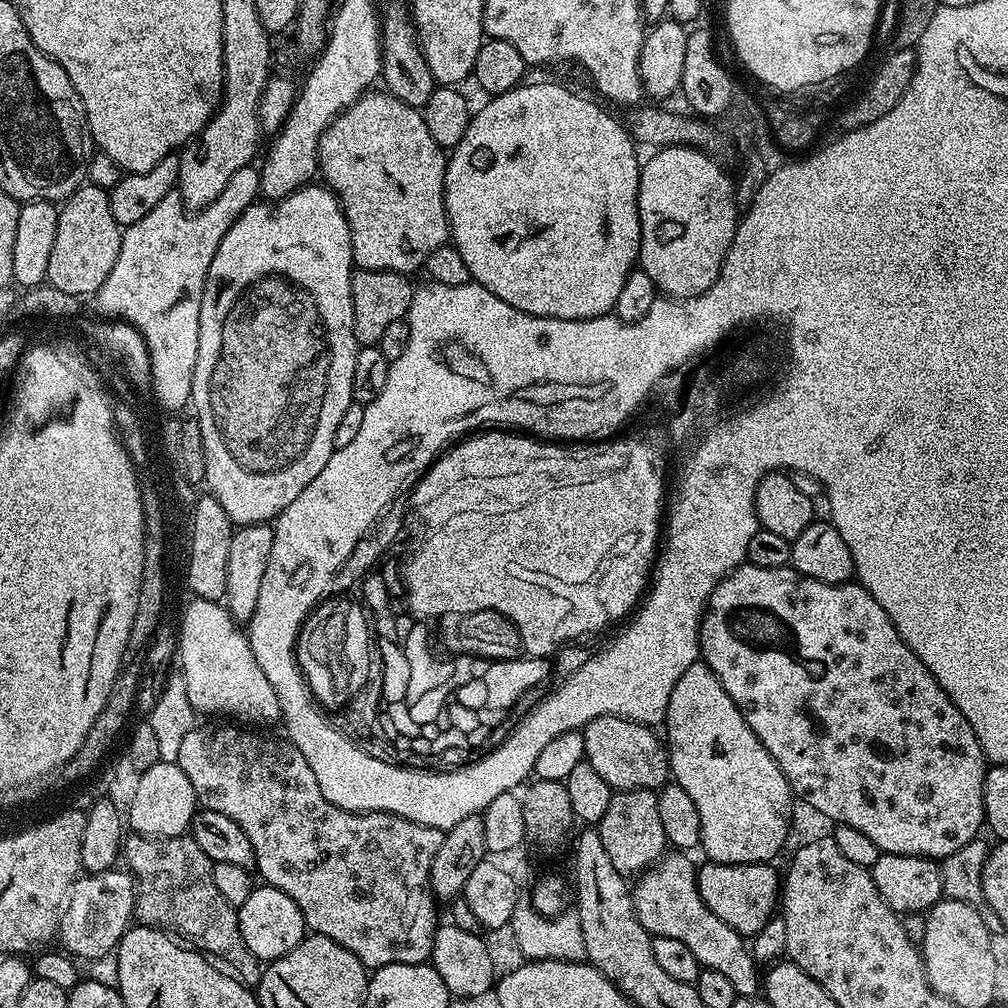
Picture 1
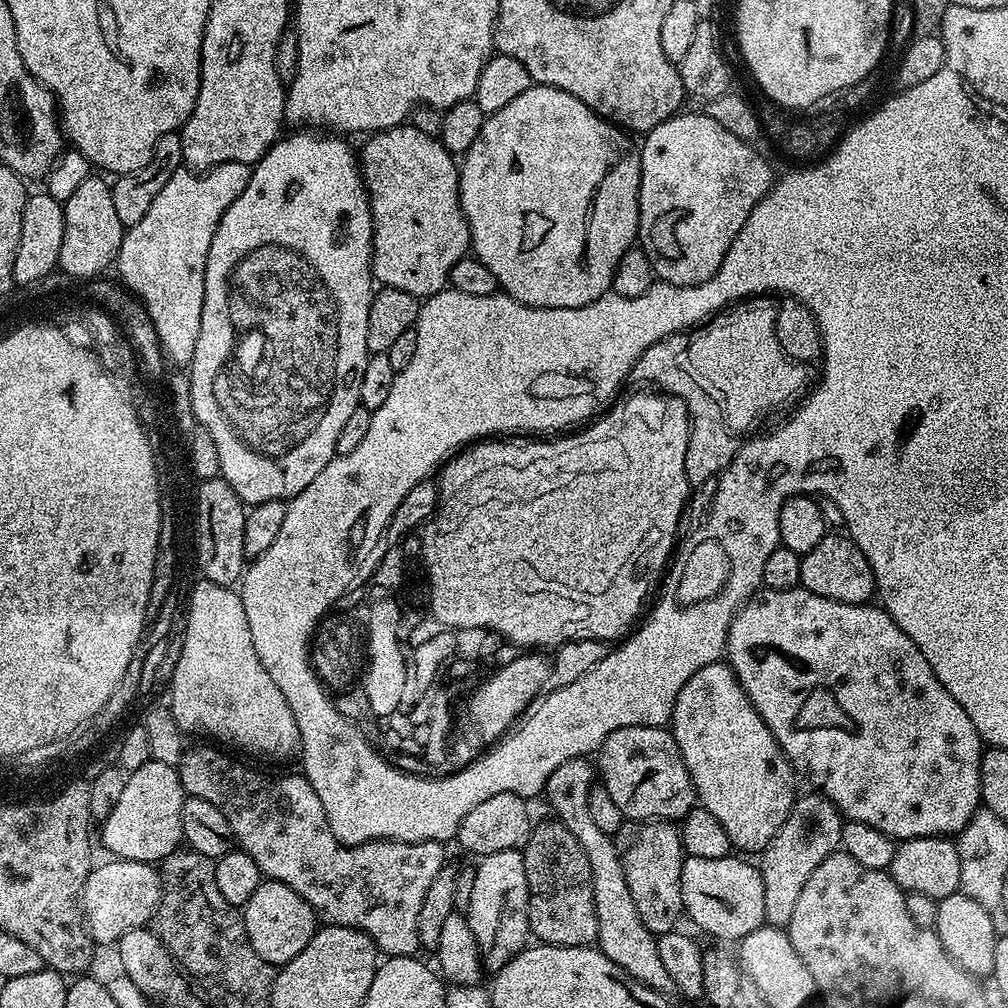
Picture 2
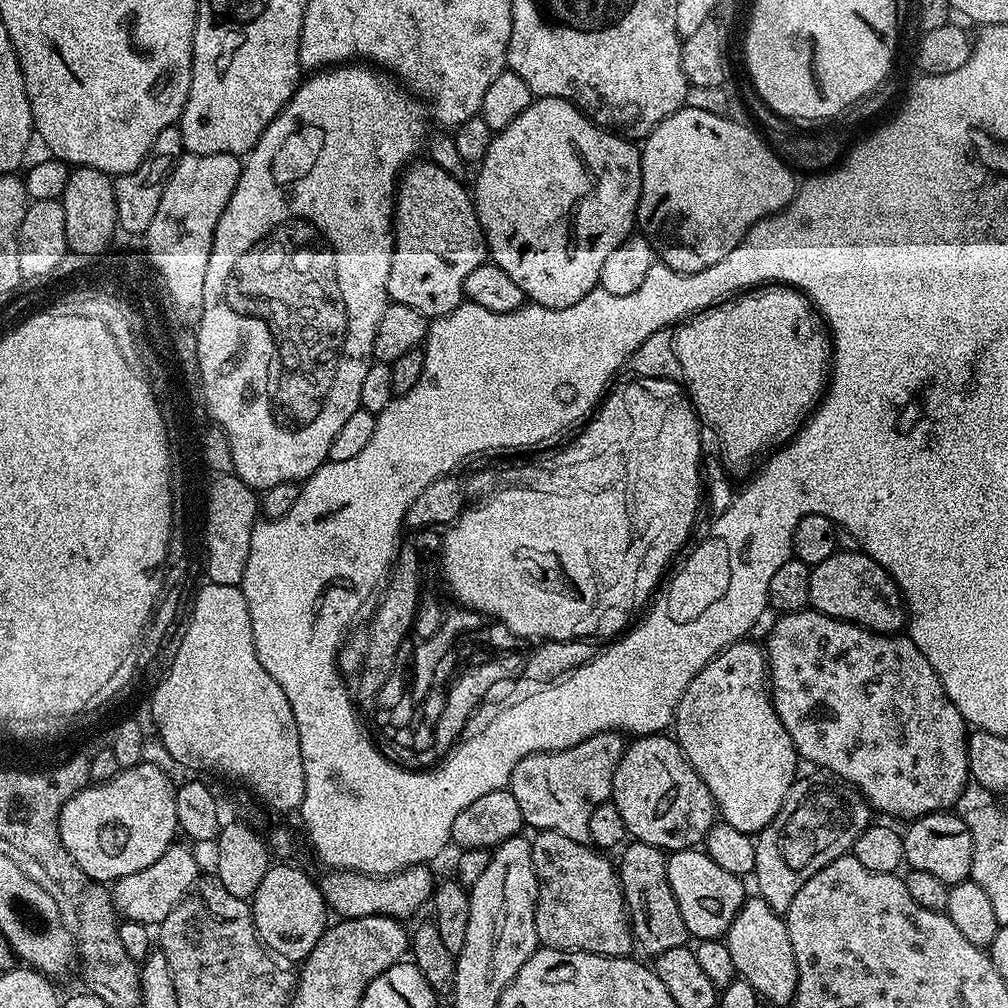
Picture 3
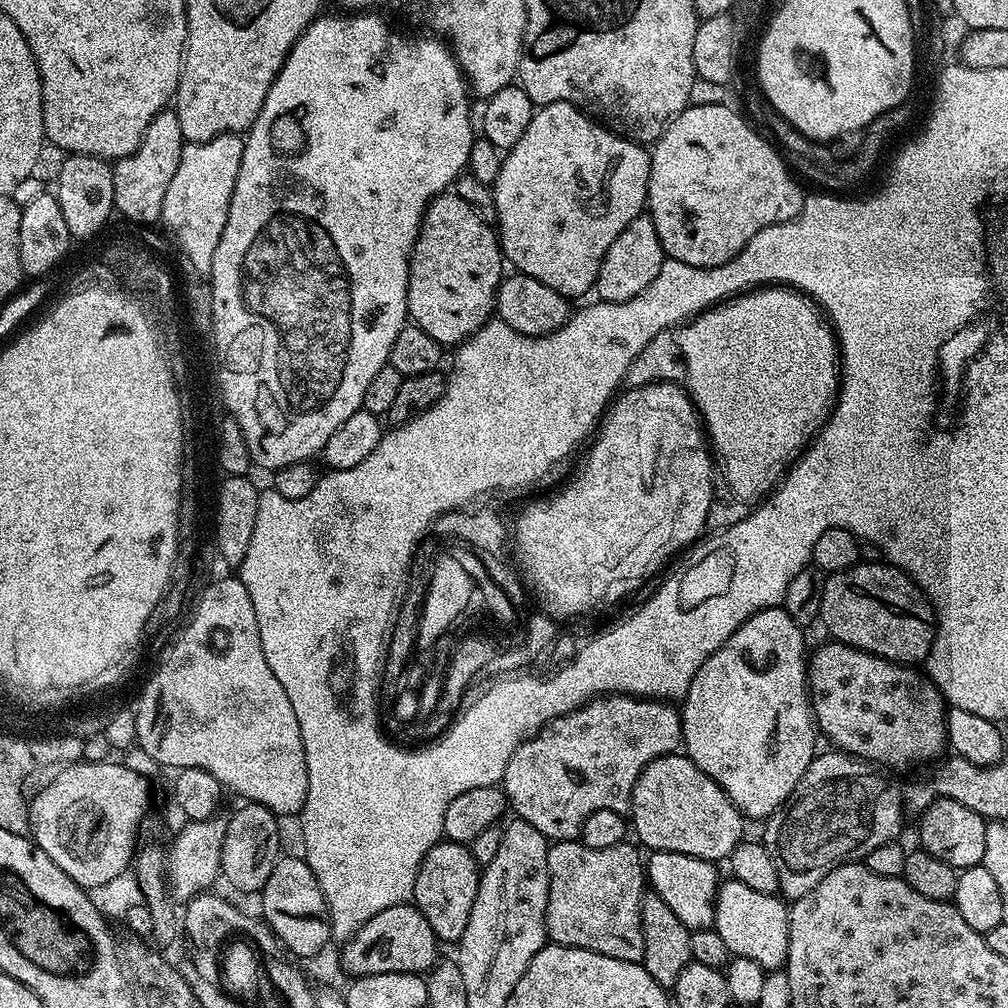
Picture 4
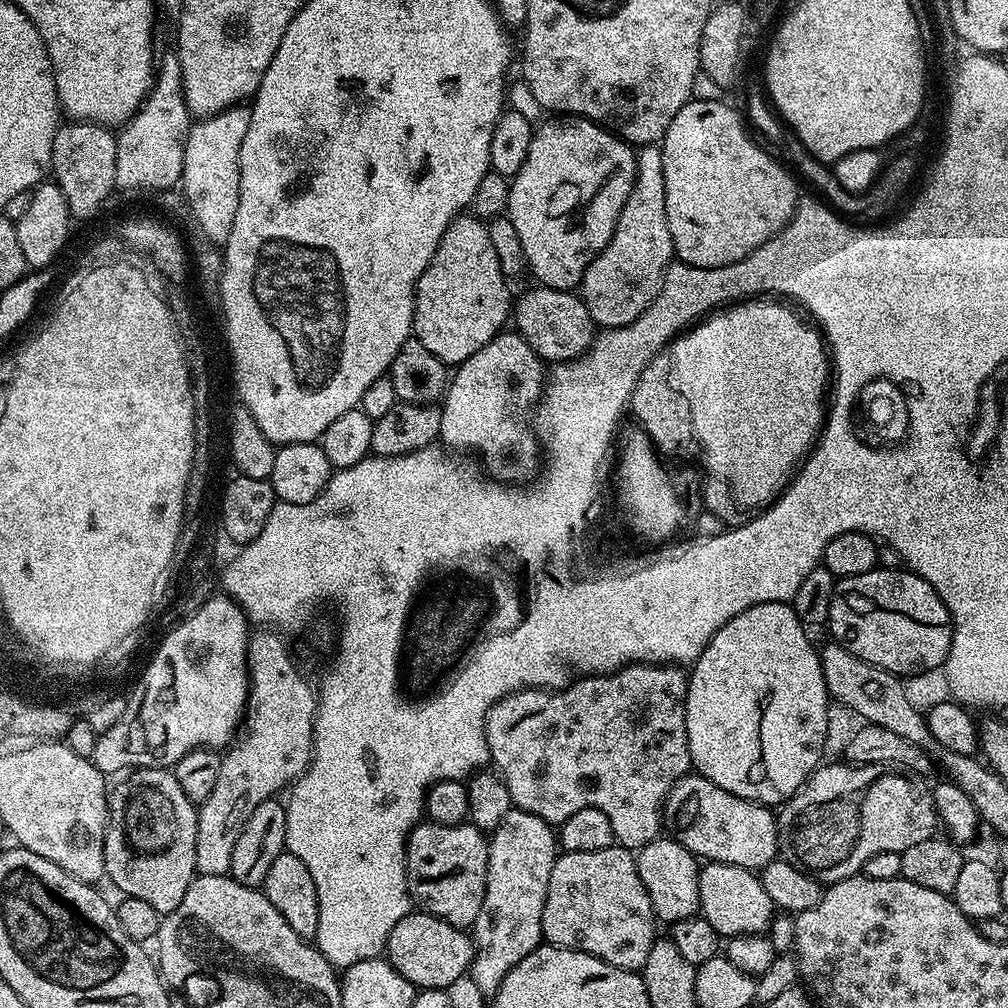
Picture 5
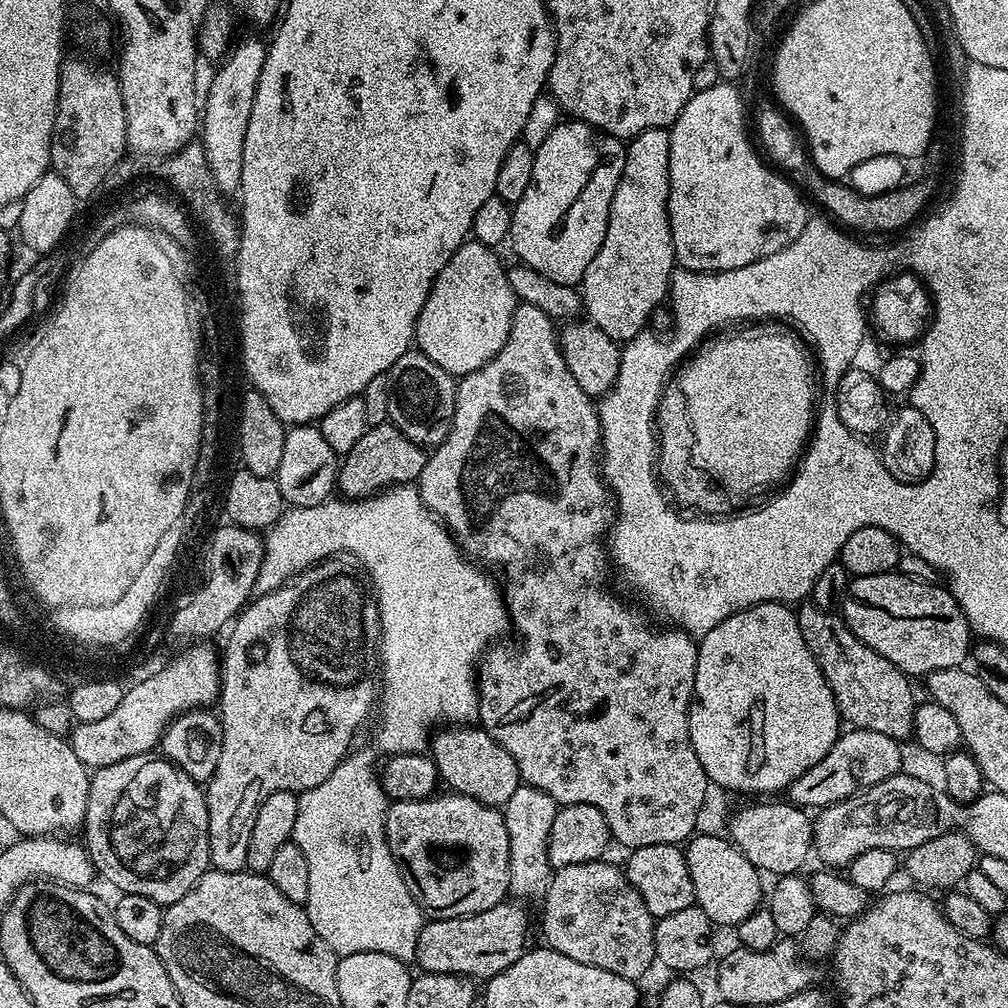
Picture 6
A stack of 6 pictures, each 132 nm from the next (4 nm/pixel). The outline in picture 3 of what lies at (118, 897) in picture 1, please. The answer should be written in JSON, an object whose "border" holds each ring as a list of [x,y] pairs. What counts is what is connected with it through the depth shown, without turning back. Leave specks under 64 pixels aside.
{"border":[[[173,842],[166,854],[162,854],[158,862],[150,862],[146,870],[138,870],[138,874],[126,874],[111,885],[112,903],[124,920],[133,920],[145,926],[159,926],[166,914],[170,914],[170,910],[174,910],[174,906],[178,906],[178,902],[182,902],[196,881],[201,879],[202,871],[195,854],[187,848],[187,843],[180,843]]]}

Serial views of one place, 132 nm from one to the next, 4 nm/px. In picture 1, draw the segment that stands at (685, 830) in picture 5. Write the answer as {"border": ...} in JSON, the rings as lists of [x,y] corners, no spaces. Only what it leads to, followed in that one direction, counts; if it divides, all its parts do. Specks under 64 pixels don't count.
{"border":[[[599,716],[582,730],[583,759],[588,761],[614,790],[629,792],[635,788],[659,790],[669,783],[670,769],[665,745],[647,724],[639,724],[621,716]]]}

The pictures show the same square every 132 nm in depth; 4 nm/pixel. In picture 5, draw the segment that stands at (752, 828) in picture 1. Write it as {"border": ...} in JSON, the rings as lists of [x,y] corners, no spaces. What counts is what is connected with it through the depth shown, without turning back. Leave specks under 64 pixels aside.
{"border":[[[791,603],[759,604],[753,608],[747,608],[734,618],[730,618],[730,622],[726,622],[726,626],[719,628],[712,641],[706,646],[704,653],[696,659],[696,663],[690,668],[684,713],[686,714],[686,738],[688,739],[692,768],[699,775],[714,782],[714,786],[722,786],[722,790],[730,790],[730,794],[738,794],[738,798],[753,800],[755,804],[780,806],[791,800],[825,759],[824,743],[828,740],[830,695],[824,681],[824,671],[820,665],[820,653],[817,645],[812,645],[804,632],[807,632],[806,626],[796,616]]]}

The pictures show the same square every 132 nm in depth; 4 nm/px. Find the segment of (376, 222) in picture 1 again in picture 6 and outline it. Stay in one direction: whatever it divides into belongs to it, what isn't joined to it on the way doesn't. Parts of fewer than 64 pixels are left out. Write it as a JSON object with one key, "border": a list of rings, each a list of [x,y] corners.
{"border":[[[471,238],[465,240],[432,283],[430,294],[418,314],[415,347],[422,354],[426,354],[430,362],[442,366],[442,370],[446,370],[454,378],[469,376],[474,370],[486,366],[486,362],[490,362],[498,354],[498,350],[506,346],[510,322],[518,301],[508,281],[505,265],[500,265],[496,252],[495,247],[480,244]]]}

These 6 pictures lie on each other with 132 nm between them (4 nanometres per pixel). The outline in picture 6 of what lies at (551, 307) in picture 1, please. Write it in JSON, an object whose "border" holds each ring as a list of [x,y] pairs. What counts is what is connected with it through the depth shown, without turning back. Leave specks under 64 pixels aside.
{"border":[[[568,118],[556,124],[546,142],[534,151],[536,157],[530,186],[526,186],[526,194],[522,194],[520,201],[512,208],[510,245],[516,251],[515,259],[519,263],[538,270],[538,274],[546,274],[546,278],[554,282],[576,286],[584,279],[586,266],[594,262],[594,254],[602,250],[602,238],[606,238],[610,218],[610,202],[622,178],[626,144],[609,132]]]}

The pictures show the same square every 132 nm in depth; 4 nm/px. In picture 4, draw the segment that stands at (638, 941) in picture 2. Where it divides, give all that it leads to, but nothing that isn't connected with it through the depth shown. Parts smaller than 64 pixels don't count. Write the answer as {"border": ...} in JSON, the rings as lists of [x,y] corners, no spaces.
{"border":[[[601,694],[581,708],[574,709],[573,712],[567,712],[565,716],[554,718],[548,724],[544,725],[534,736],[522,741],[514,750],[514,754],[510,758],[510,762],[506,766],[506,774],[502,781],[502,787],[511,811],[515,813],[519,819],[525,820],[530,826],[534,826],[534,830],[546,837],[549,842],[557,840],[574,840],[577,839],[582,830],[582,826],[586,822],[586,818],[590,818],[590,814],[594,814],[594,810],[614,810],[615,812],[627,813],[632,807],[632,791],[634,790],[634,782],[642,774],[642,770],[650,762],[654,762],[659,756],[673,755],[681,747],[682,744],[682,716],[679,711],[676,712],[671,703],[662,700],[650,700],[639,696],[630,696],[627,694]]]}

